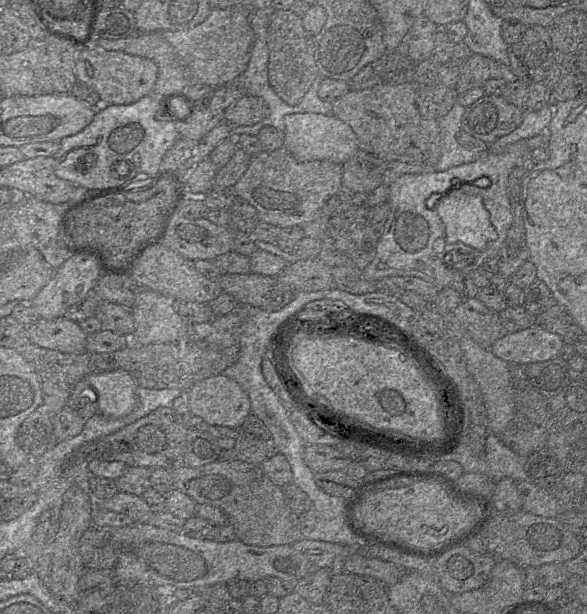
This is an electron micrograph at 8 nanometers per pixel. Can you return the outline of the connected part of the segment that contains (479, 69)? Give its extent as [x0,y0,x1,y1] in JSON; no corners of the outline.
[455,53,517,95]

